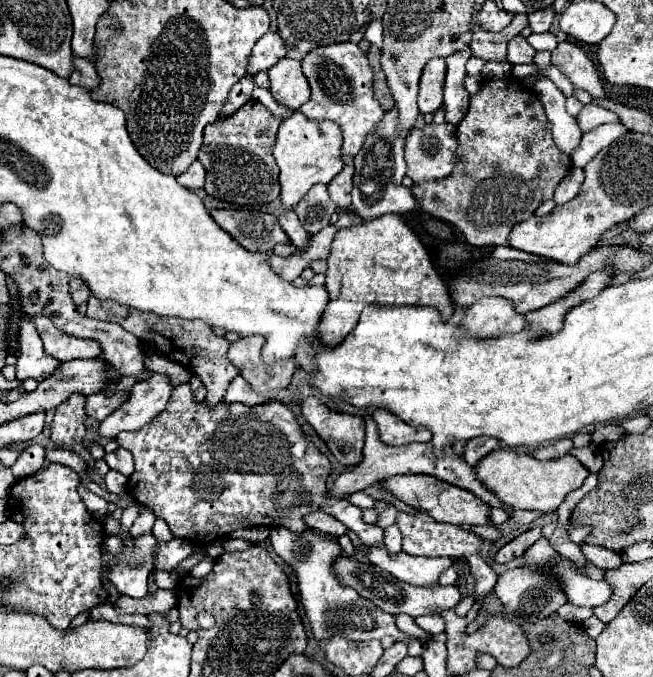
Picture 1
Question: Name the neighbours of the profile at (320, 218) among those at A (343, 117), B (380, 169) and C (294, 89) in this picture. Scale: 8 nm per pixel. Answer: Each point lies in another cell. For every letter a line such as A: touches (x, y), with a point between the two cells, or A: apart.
A: apart
B: apart
C: apart

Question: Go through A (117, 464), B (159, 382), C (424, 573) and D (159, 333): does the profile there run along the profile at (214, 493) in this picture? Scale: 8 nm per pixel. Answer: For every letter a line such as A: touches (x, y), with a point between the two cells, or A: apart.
A: touches (132, 457)
B: touches (151, 419)
C: touches (372, 545)
D: touches (211, 407)

